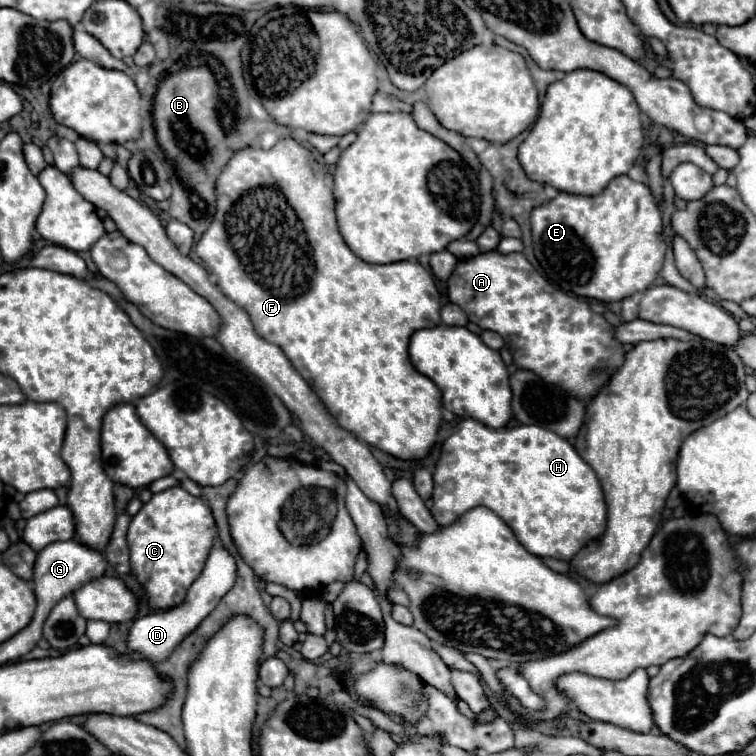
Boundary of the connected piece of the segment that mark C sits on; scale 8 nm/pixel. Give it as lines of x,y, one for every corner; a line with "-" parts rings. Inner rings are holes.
170,487
142,505
130,521
126,539
130,543
132,571
144,585
150,605
170,609
184,601
188,587
200,575
216,539
216,523
204,499
190,495
182,487

